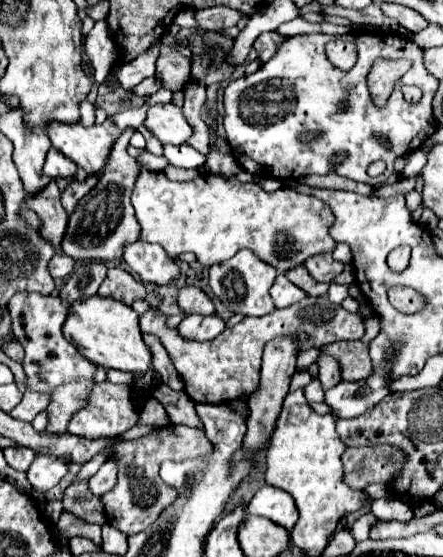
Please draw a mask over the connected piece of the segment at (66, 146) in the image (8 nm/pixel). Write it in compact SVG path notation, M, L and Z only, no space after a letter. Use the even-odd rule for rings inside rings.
M159 89L157 93L149 95L149 99L143 103L143 107L139 109L129 109L129 111L121 111L121 113L115 113L111 117L105 119L103 125L91 125L91 127L83 127L81 121L79 123L59 123L59 121L49 121L45 125L45 131L53 143L53 147L57 147L63 155L67 155L71 161L75 161L77 165L81 165L89 175L93 173L103 173L103 167L109 159L109 153L111 153L111 143L117 141L117 137L121 135L121 131L125 131L127 127L141 127L145 123L145 115L147 115L147 109L157 105L157 103L169 103L171 101L171 91L169 89Z

